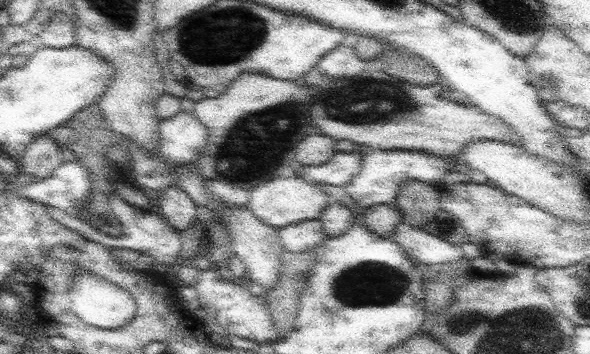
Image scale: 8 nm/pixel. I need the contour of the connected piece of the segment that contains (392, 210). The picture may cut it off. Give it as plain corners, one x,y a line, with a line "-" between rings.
397,202
391,204
377,204
365,210
363,224
367,226
369,232
373,232
379,238
387,238
395,232
395,228
401,224
401,212

